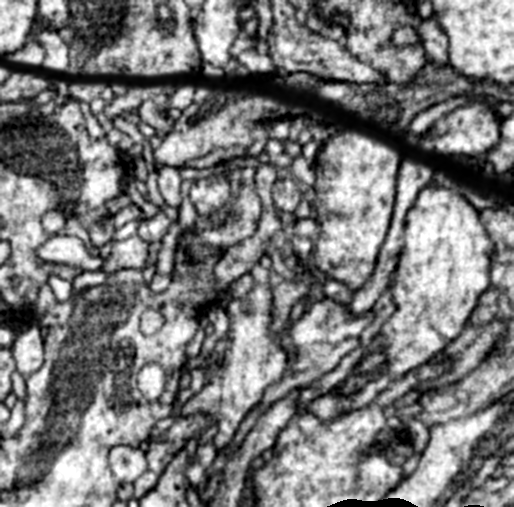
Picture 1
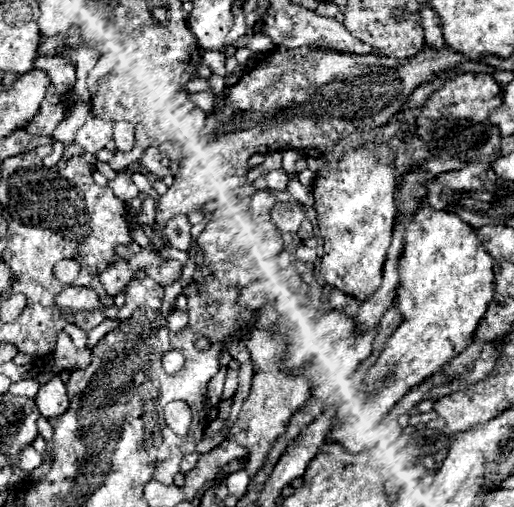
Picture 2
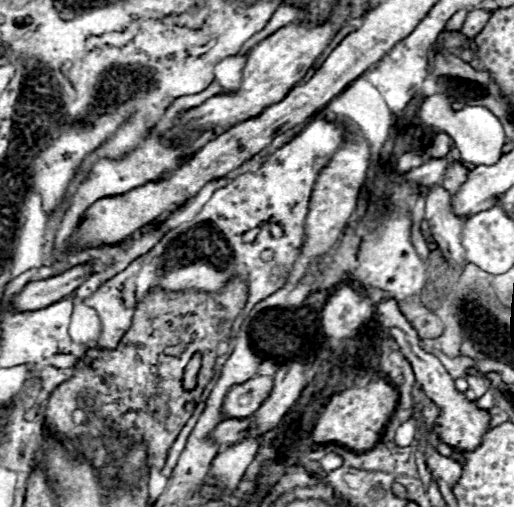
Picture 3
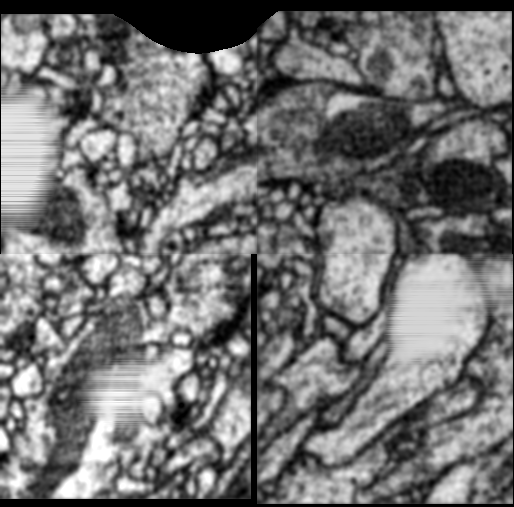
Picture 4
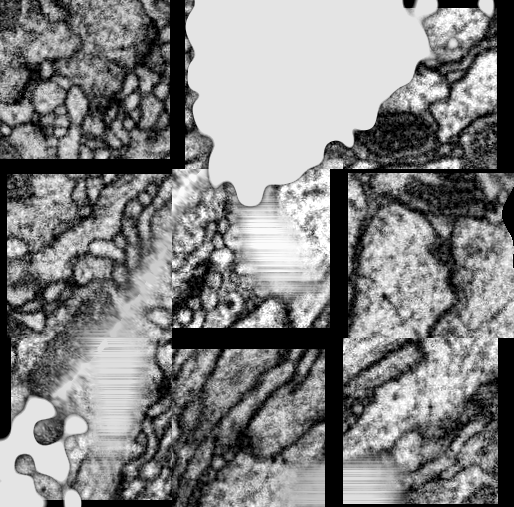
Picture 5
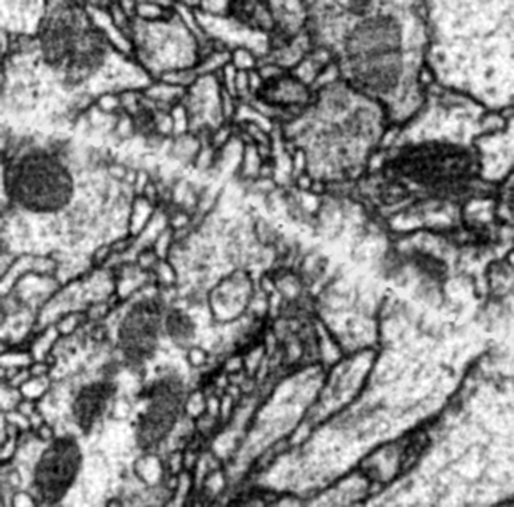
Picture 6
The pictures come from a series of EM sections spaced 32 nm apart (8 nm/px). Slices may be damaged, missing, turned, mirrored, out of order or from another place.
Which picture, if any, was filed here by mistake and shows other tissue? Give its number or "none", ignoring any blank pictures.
3

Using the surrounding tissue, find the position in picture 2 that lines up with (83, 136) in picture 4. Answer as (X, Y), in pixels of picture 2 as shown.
(82, 127)

